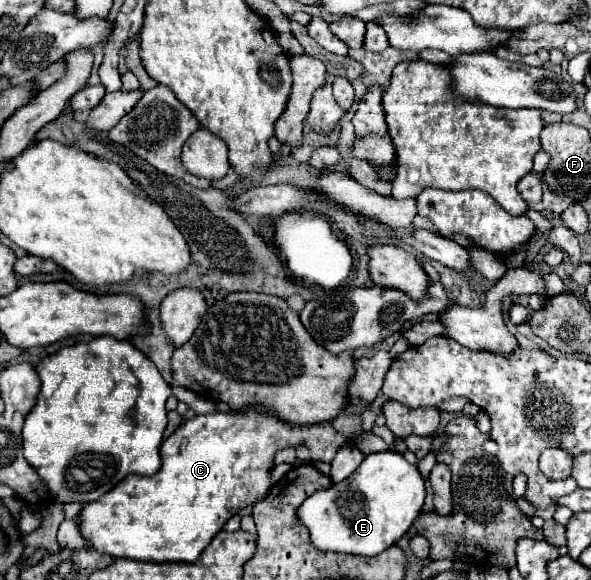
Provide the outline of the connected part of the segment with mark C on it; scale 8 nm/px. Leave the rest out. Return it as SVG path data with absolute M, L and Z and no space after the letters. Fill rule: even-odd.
M247 406L239 412L197 414L195 418L183 422L167 440L163 440L163 466L157 474L127 476L125 482L115 486L115 490L109 490L103 498L85 504L79 526L91 548L107 552L113 558L141 562L195 562L209 546L211 538L221 532L225 522L237 514L239 508L257 504L269 494L273 486L271 470L275 466L275 452L305 444L311 452L311 462L331 464L335 452L347 442L347 436L337 432L331 422L315 426L289 426L263 406Z

